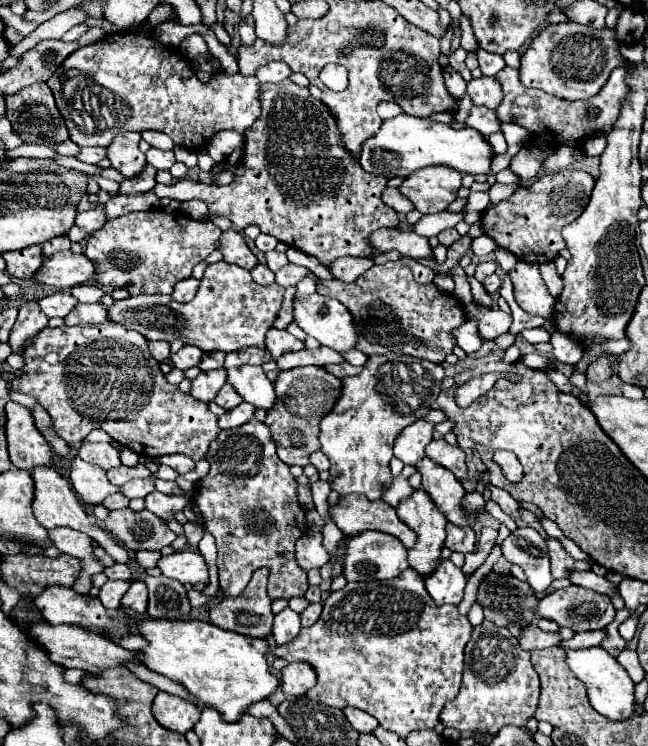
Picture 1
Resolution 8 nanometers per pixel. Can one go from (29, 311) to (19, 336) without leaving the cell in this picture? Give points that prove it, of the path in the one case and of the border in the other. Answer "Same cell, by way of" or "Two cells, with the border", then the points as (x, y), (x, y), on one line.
Same cell, by way of (29, 325)

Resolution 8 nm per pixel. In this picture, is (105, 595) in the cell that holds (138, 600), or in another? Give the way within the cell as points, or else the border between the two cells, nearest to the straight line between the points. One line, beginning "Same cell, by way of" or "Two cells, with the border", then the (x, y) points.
Two cells, with the border (121, 607), (122, 598), (124, 597), (124, 594), (126, 594), (126, 592), (128, 591), (128, 588), (130, 588), (130, 586), (132, 585), (132, 581)

